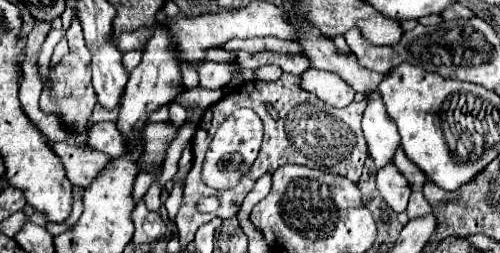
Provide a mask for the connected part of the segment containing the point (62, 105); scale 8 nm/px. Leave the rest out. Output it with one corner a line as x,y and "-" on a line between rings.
78,19
72,21
70,29
66,31
66,39
70,43
70,53
64,55
62,61
54,69
50,69
50,77
40,95
40,109
44,113
60,115
60,119
72,127
72,137
74,137
76,131
84,131
84,127
88,127
90,113
96,105
96,93
92,89
92,69
90,69
92,55
84,45
82,27
80,27

